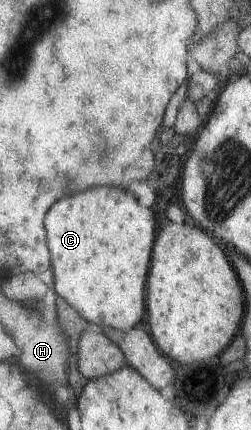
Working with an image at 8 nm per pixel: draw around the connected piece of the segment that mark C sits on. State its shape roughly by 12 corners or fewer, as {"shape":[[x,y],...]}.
{"shape":[[118,186],[44,217],[58,298],[90,326],[142,319],[156,222]]}

